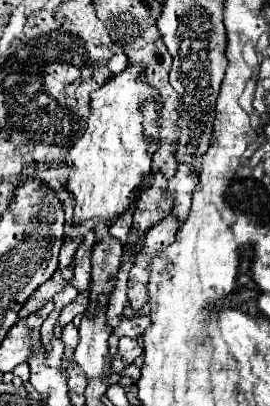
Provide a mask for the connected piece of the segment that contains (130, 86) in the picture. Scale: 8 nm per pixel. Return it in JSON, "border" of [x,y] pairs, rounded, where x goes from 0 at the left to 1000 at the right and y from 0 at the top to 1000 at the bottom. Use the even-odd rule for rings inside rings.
{"border":[[[474,155],[474,165],[437,180],[407,185],[400,200],[341,229],[341,283],[326,288],[326,318],[319,328],[274,352],[274,362],[252,372],[252,392],[267,401],[267,421],[252,436],[252,470],[274,480],[274,534],[281,544],[311,539],[393,539],[393,544],[430,544],[489,500],[496,490],[496,466],[519,461],[533,431],[556,426],[556,401],[563,401],[563,367],[570,357],[541,357],[541,333],[526,313],[526,268],[533,254],[578,254],[593,259],[593,234],[548,214],[548,204],[526,200],[526,170],[519,160]]]}

